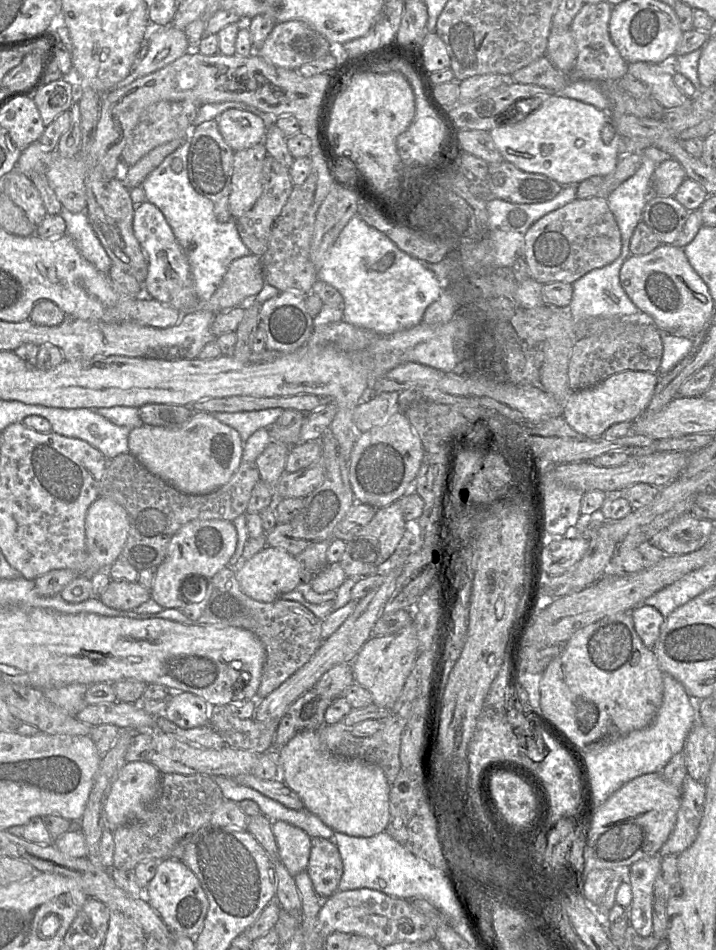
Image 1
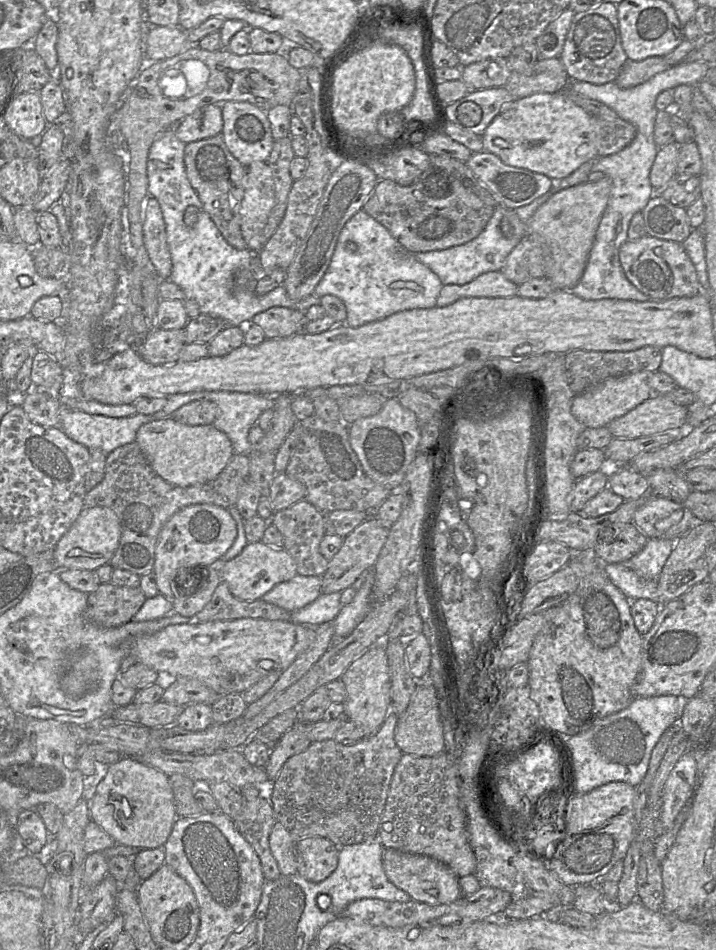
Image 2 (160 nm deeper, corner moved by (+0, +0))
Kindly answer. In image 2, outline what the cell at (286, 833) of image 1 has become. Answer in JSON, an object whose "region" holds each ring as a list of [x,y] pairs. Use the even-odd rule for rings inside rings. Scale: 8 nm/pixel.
{"region":[[[275,821],[269,836],[269,845],[282,875],[298,873],[296,843],[285,827]]]}

